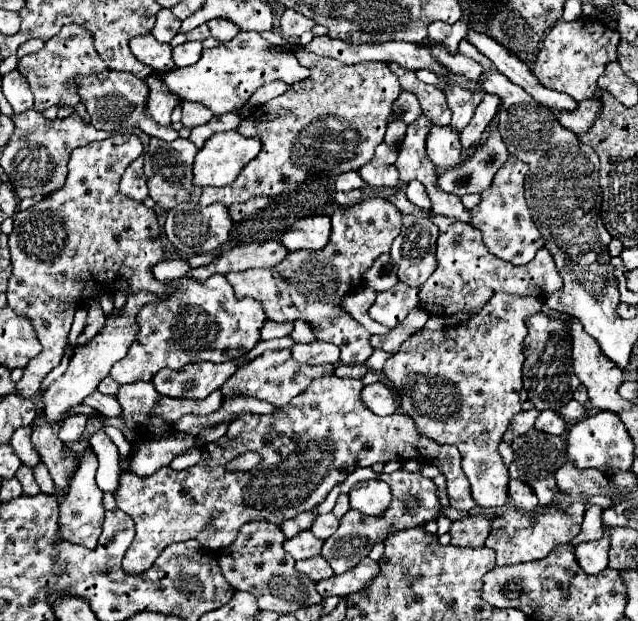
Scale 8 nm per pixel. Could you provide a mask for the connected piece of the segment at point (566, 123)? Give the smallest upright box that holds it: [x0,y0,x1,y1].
[554,98,602,134]

